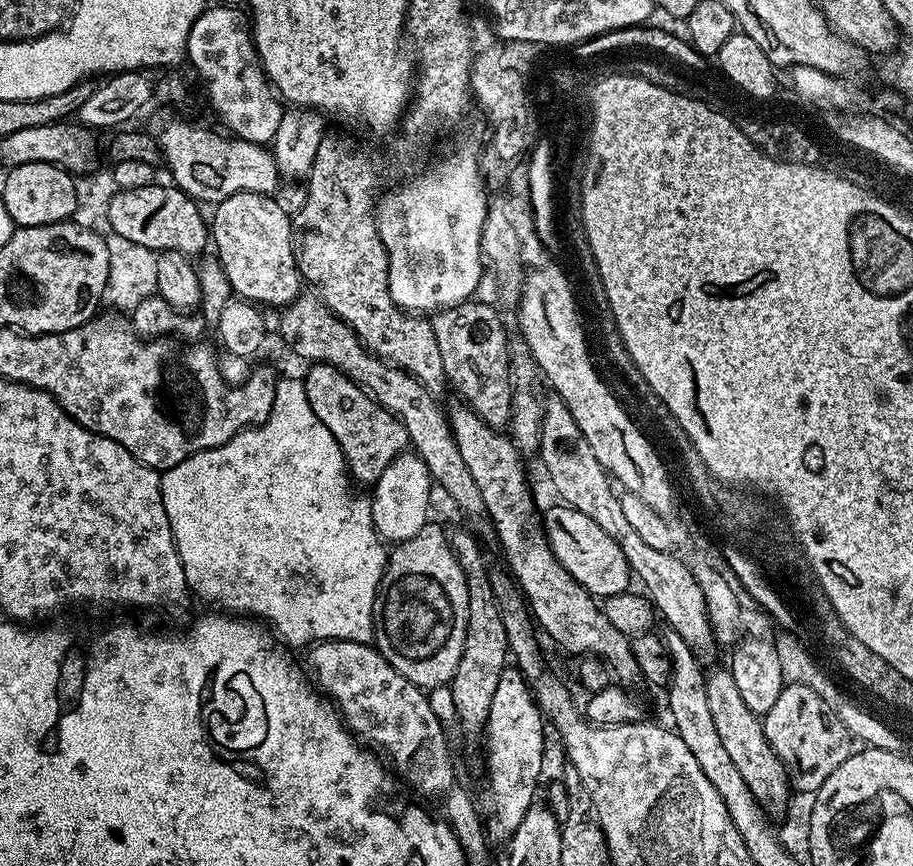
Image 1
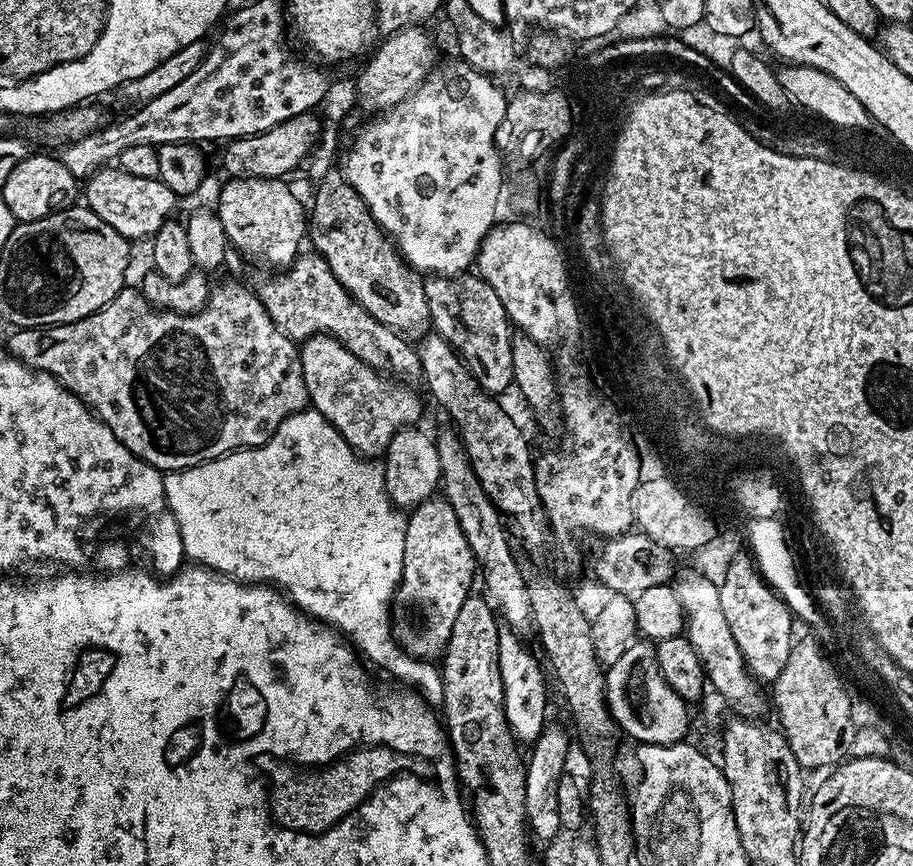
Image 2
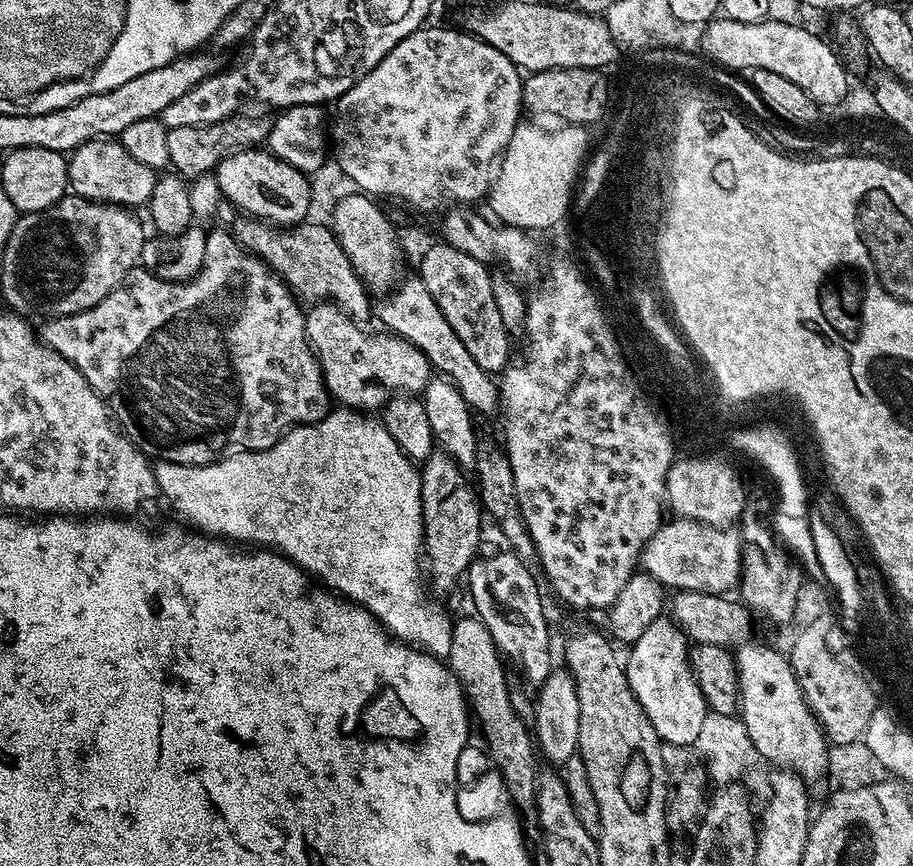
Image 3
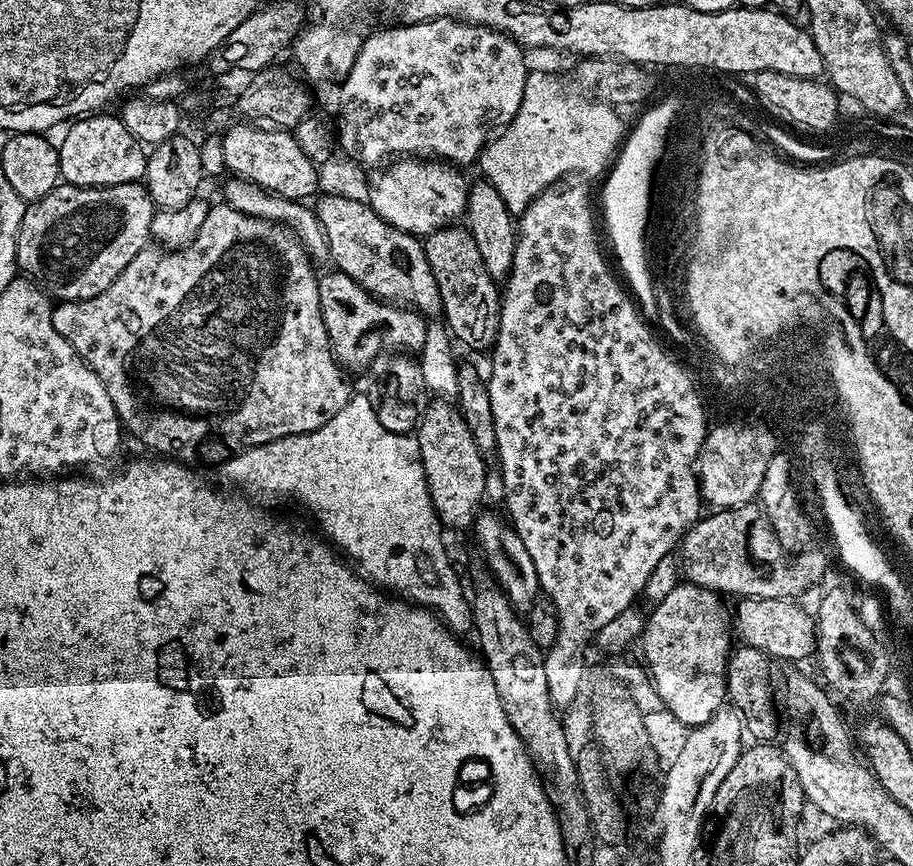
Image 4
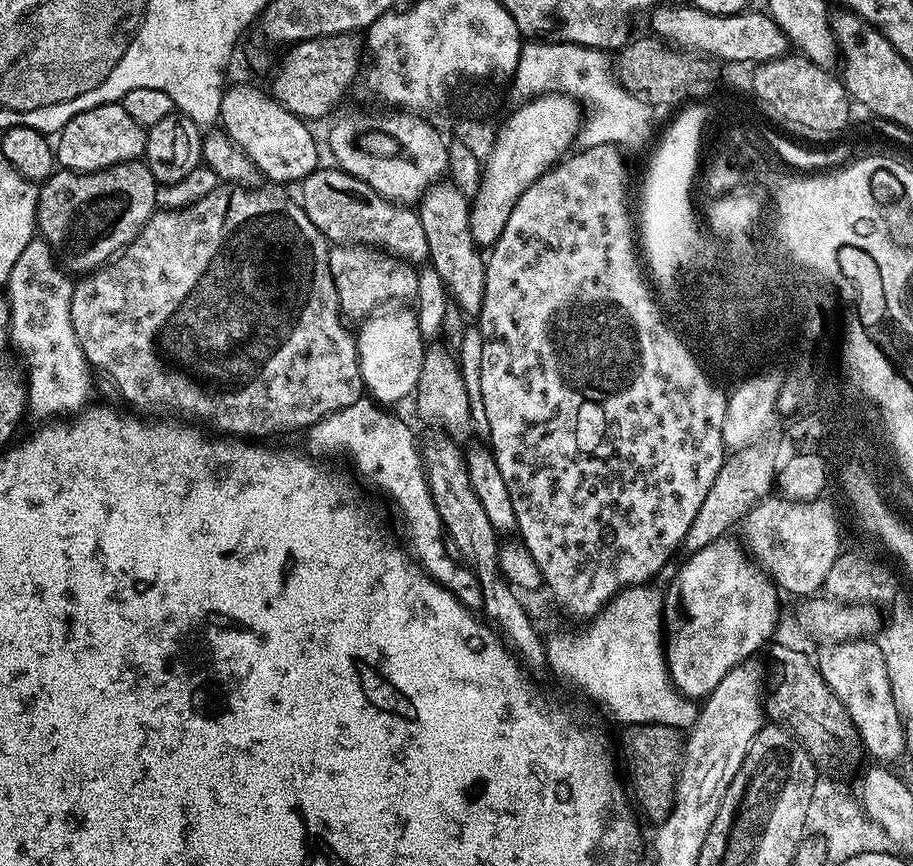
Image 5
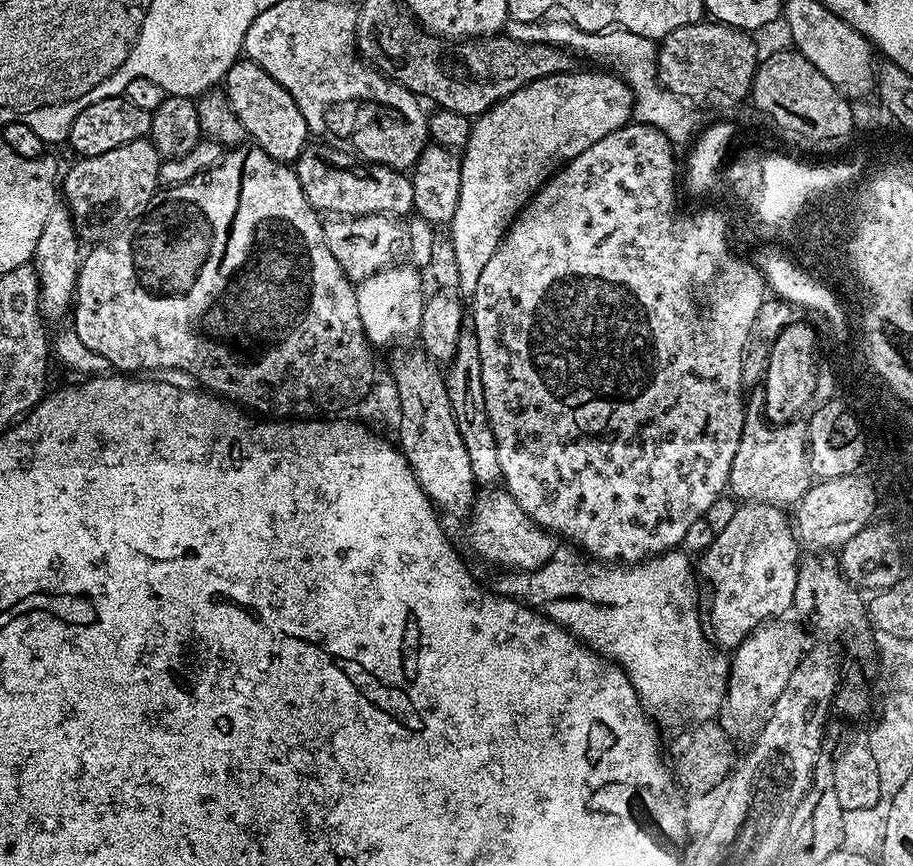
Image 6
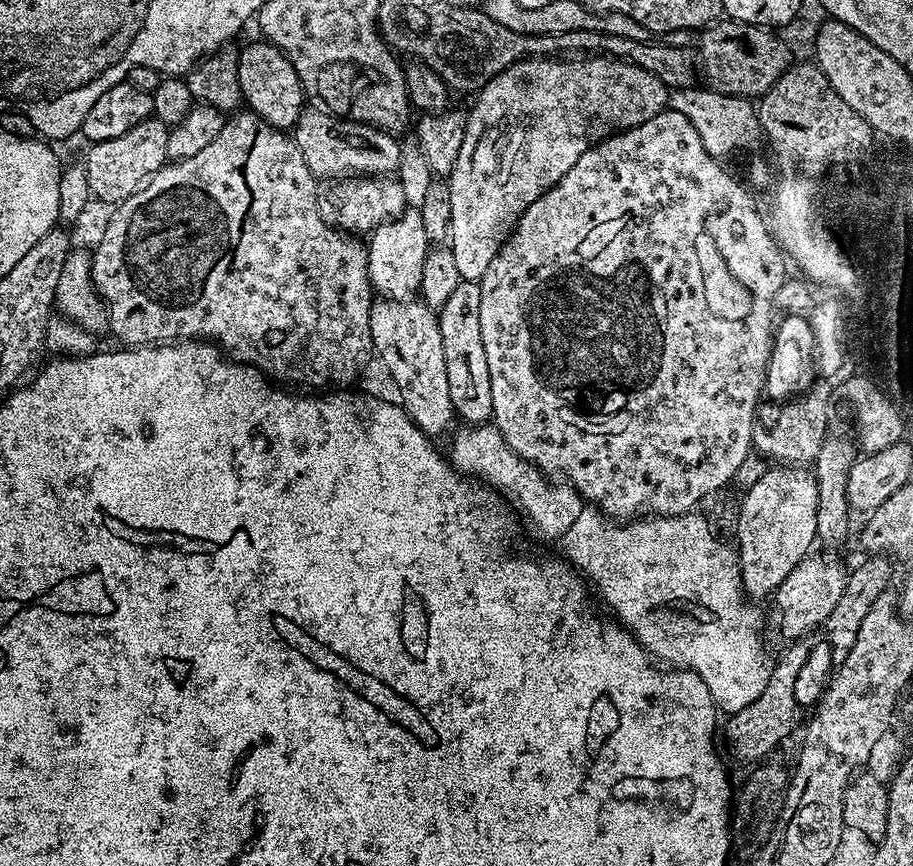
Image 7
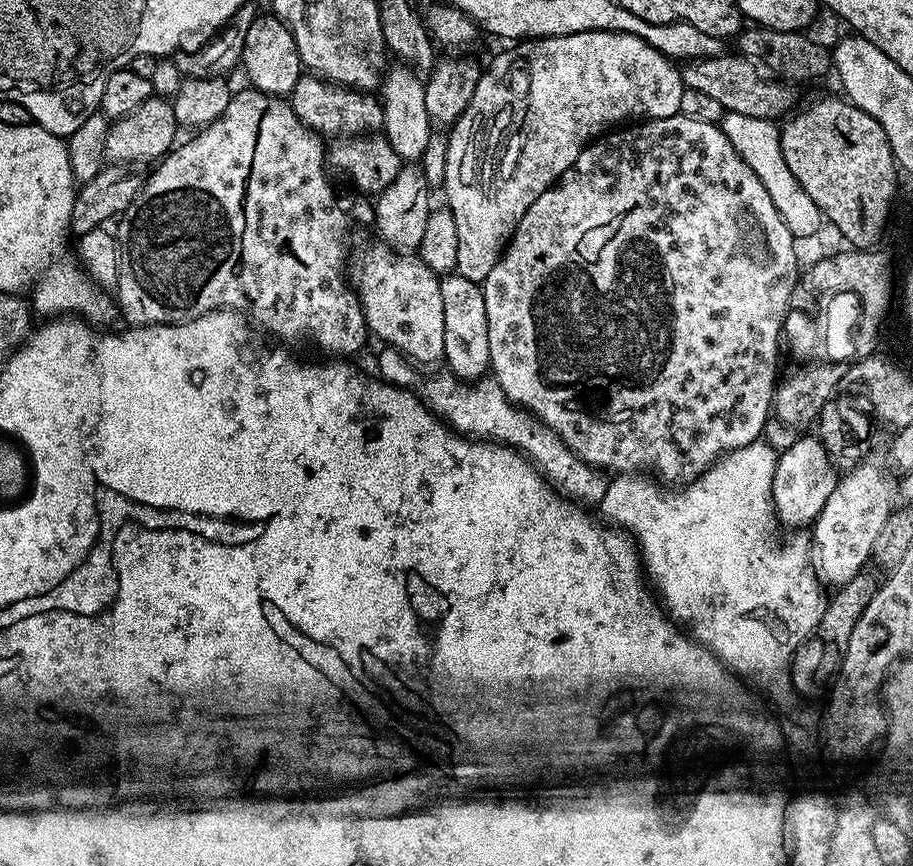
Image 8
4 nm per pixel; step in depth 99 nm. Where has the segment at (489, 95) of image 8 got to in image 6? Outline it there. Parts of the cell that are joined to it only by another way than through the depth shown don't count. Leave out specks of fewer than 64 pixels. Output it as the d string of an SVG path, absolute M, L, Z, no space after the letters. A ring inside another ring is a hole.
M565 71L563 74L544 76L538 80L530 81L517 89L516 92L510 94L504 100L496 104L495 107L489 108L483 115L475 117L474 123L471 125L469 134L468 147L462 152L460 160L460 184L458 206L456 207L454 218L450 225L450 243L454 252L454 261L457 263L459 272L459 291L464 291L465 294L475 292L478 286L478 278L482 274L482 270L486 266L486 262L490 262L490 258L494 256L497 246L504 239L505 233L511 227L511 223L516 218L520 209L536 195L537 192L546 184L549 178L557 171L559 162L567 162L573 160L578 154L582 154L586 150L590 150L590 146L594 146L594 142L598 142L602 138L606 138L606 134L610 134L614 130L625 127L633 119L633 93L628 84L617 75L607 76L604 72L570 72Z

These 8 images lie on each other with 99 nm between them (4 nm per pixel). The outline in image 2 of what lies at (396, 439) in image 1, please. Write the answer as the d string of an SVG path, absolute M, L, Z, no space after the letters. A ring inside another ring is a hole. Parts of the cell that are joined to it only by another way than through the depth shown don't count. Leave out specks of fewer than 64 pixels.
M311 336L299 349L311 407L322 413L361 456L376 458L387 453L390 438L398 429L419 421L420 400L412 389L415 387L377 372L334 337Z

